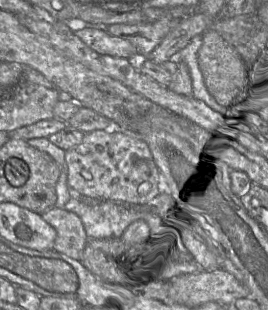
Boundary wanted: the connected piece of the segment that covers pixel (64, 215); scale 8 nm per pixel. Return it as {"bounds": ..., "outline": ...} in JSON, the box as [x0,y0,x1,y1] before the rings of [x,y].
{"bounds":[41,207,88,261],"outline":[[[53,207],[41,216],[56,231],[53,249],[81,261],[88,237],[79,216],[64,208],[57,207]]]}

